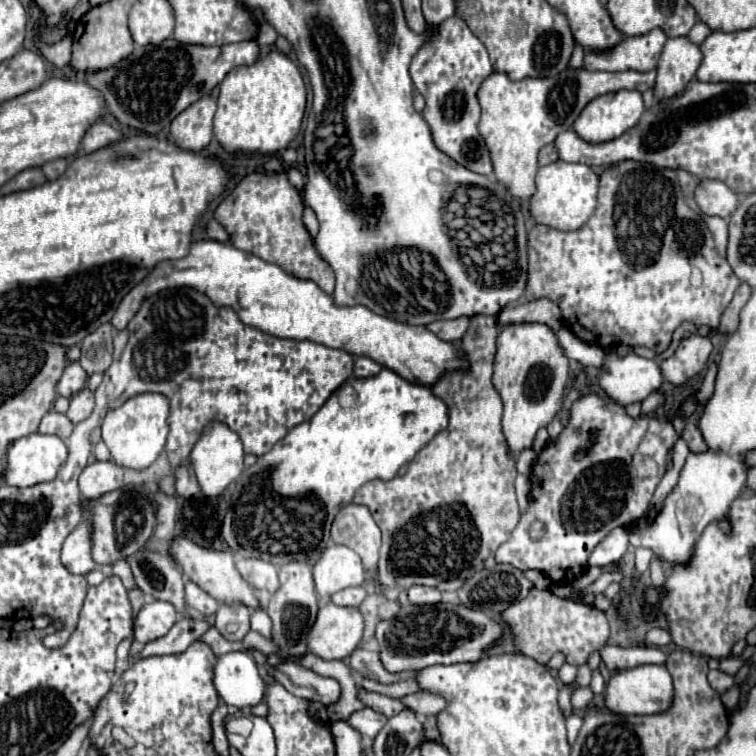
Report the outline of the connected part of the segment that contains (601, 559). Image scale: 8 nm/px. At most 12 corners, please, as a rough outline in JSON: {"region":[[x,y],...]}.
{"region":[[625,529],[609,533],[589,557],[591,567],[621,561],[629,547]]}

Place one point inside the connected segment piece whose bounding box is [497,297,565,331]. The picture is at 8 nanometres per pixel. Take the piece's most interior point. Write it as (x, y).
(543, 310)

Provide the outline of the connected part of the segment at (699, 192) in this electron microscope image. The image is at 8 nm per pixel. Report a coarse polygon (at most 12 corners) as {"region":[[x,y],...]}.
{"region":[[701,179],[695,201],[705,215],[727,219],[737,193],[717,179]]}

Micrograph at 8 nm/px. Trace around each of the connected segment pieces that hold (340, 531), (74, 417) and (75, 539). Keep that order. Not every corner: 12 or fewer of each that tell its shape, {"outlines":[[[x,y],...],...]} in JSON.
{"outlines":[[[345,505],[331,539],[377,567],[381,531],[365,505]],[[89,389],[73,395],[67,417],[73,423],[87,419],[95,399]],[[83,521],[63,543],[61,563],[75,575],[95,569],[91,527]]]}

